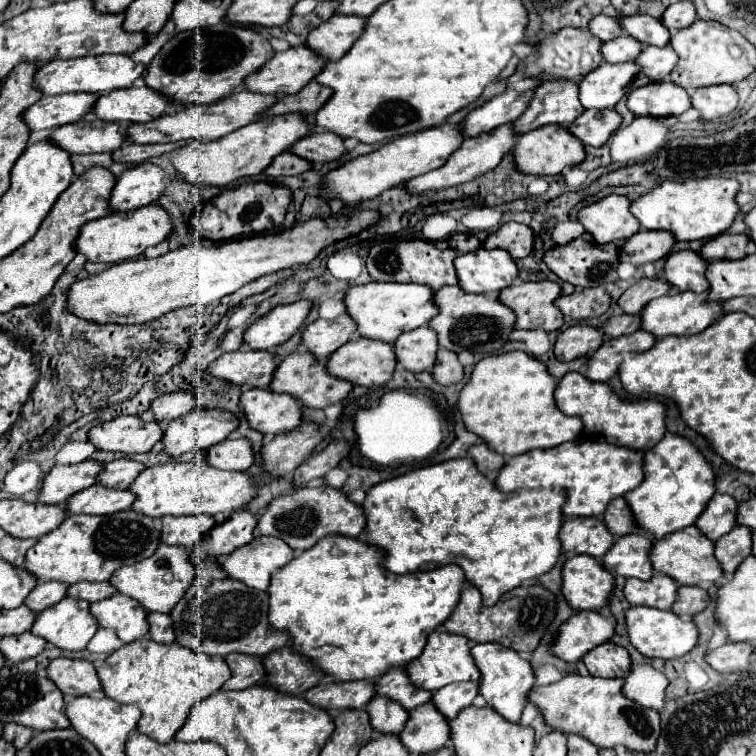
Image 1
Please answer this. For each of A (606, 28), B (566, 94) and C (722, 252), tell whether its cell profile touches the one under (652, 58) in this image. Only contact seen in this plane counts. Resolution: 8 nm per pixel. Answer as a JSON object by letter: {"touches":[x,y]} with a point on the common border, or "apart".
{"A":"apart","B":"apart","C":"apart"}

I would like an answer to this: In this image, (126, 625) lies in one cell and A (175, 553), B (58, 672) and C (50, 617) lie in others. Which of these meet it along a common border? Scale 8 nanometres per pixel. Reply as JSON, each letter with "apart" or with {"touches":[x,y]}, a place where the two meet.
{"A":{"touches":[135,599]},"B":"apart","C":{"touches":[94,615]}}

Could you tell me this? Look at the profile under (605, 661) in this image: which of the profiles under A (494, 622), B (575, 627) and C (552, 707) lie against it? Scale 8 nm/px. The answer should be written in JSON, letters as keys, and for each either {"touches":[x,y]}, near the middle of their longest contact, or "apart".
{"A":"apart","B":{"touches":[594,647]},"C":{"touches":[605,677]}}

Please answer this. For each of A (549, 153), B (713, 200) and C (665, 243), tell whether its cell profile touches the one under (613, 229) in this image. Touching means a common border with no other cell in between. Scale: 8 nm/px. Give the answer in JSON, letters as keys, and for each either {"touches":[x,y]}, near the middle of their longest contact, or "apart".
{"A":"apart","B":{"touches":[635,216]},"C":{"touches":[630,236]}}

